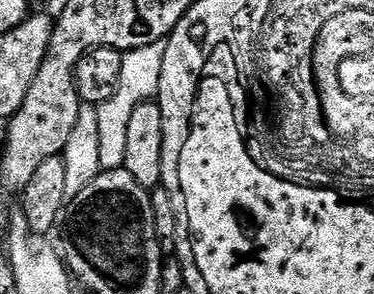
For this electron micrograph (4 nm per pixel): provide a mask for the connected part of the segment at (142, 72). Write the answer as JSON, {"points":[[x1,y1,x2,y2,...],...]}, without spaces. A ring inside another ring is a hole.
{"points":[[166,40,149,43,145,47,130,50,124,56,121,67,121,83,117,87,113,99,104,105,98,106,98,138,100,140,100,167,103,171,121,169,125,163,125,146,127,129,133,111,143,101,153,101,158,98,159,84,161,83,161,63,165,63]]}

